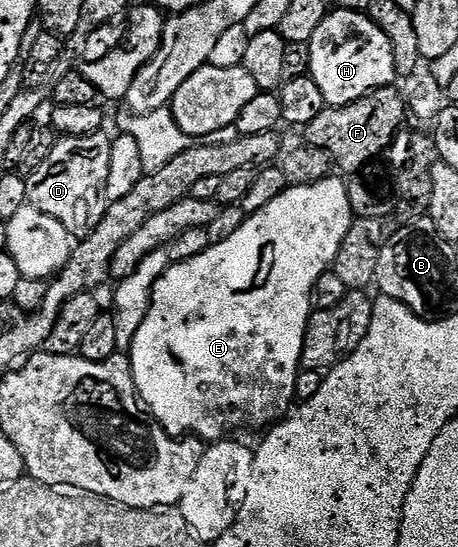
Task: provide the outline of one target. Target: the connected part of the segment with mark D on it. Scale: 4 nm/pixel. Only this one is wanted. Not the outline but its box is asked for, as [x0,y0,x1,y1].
[27,134,113,238]

